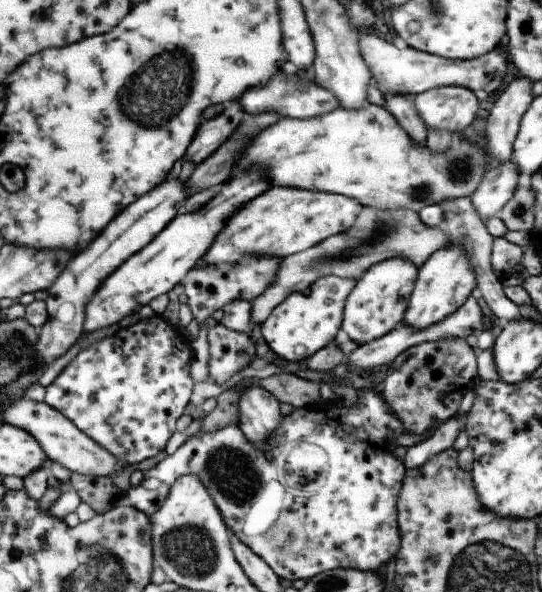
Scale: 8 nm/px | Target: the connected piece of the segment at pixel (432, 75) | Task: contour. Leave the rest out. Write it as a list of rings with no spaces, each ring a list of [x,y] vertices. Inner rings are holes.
[[[360,27],[357,30],[360,53],[373,75],[373,82],[381,92],[414,96],[439,87],[459,86],[473,92],[485,90],[493,93],[498,90],[505,78],[508,58],[501,46],[473,60],[452,61],[409,46],[400,50],[377,34],[367,34]]]

